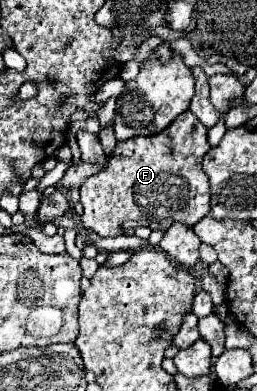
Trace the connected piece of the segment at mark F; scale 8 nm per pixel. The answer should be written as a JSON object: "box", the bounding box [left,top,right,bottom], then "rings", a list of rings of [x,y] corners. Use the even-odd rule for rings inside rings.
{"box":[80,111,210,237],"rings":[[[184,111],[178,115],[164,131],[152,133],[148,137],[134,137],[130,141],[116,143],[108,167],[92,177],[88,177],[80,187],[80,201],[84,207],[82,227],[100,237],[118,237],[128,229],[150,227],[152,231],[166,231],[174,221],[184,225],[196,225],[202,217],[210,213],[210,183],[202,169],[202,159],[210,151],[208,129],[194,117],[194,113]]]}

